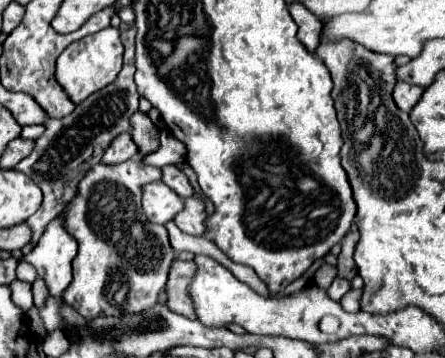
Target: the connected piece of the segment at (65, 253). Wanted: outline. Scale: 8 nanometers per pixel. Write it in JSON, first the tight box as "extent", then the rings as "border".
{"extent":[25,214,77,298],"border":[[[63,214],[47,226],[35,250],[25,256],[25,260],[35,266],[37,276],[45,280],[49,296],[53,298],[63,296],[71,284],[71,260],[77,254],[77,242],[67,234],[67,230],[63,230],[61,222]]]}

